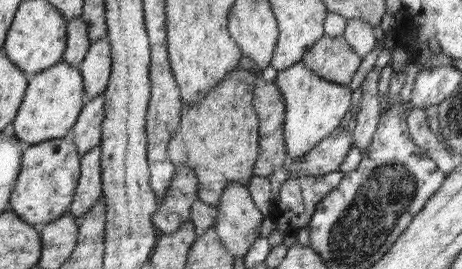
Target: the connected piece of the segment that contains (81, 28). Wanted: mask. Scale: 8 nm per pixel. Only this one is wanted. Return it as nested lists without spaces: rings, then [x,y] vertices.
[[[79,16],[67,20],[66,29],[67,43],[62,59],[69,65],[79,67],[91,46],[89,28],[82,16]]]

